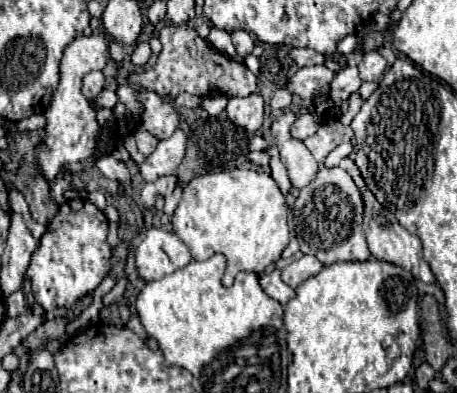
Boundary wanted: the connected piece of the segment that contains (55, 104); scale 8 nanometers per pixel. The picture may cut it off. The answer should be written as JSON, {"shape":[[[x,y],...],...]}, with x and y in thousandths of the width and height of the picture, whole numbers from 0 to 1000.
{"shape":[[[199,89],[199,94],[173,94],[164,99],[138,135],[133,150],[133,206],[129,221],[112,252],[112,267],[98,282],[98,354],[81,374],[81,420],[90,425],[98,450],[125,450],[138,420],[182,410],[204,394],[208,379],[208,338],[217,328],[208,282],[195,267],[195,257],[177,237],[177,201],[204,181],[204,176],[225,176],[234,160],[234,109],[221,89]]]}

